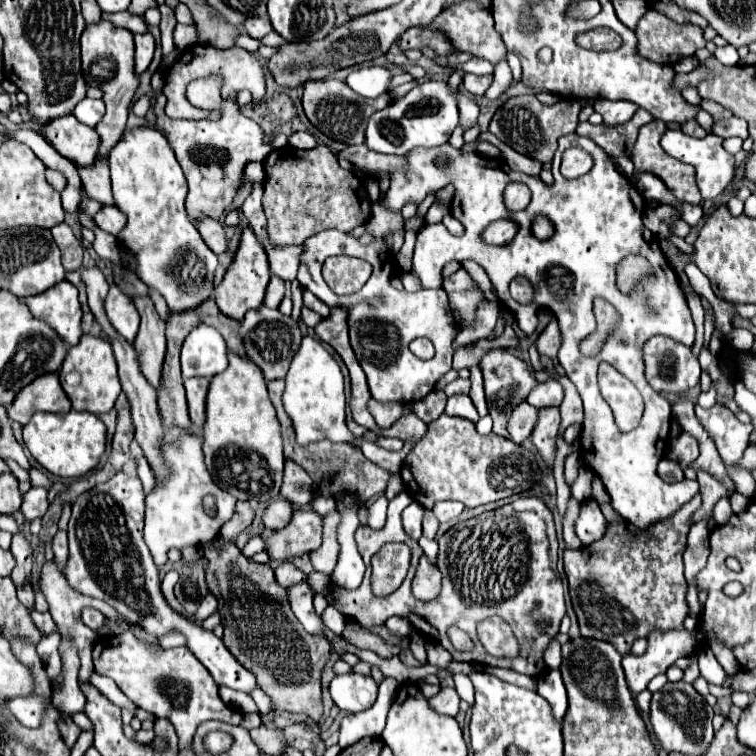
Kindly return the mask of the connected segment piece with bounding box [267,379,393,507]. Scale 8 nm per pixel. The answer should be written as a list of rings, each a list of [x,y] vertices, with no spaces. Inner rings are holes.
[[[283,379],[269,381],[267,389],[269,389],[271,403],[277,409],[277,417],[279,417],[281,427],[283,427],[283,451],[285,451],[285,457],[291,459],[293,463],[301,465],[311,475],[311,479],[313,479],[313,497],[339,499],[345,493],[349,493],[349,495],[357,497],[359,507],[365,507],[367,499],[371,499],[377,493],[385,493],[387,481],[389,481],[389,477],[393,477],[393,473],[383,469],[383,467],[379,467],[379,465],[375,465],[373,461],[369,461],[361,453],[359,447],[353,447],[349,443],[329,443],[329,441],[321,441],[321,443],[315,443],[315,445],[309,445],[309,447],[299,447],[295,443],[293,423],[289,421],[289,415],[285,413],[283,401],[281,401],[281,395],[283,395],[283,389],[285,389],[285,381]]]

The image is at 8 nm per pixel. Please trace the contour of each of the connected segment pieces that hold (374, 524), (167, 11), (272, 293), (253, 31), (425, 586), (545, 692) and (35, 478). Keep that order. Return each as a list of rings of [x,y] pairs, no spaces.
[[[381,495],[373,505],[367,507],[367,525],[371,529],[381,529],[385,525],[385,511],[387,511],[387,497]]]
[[[166,4],[158,6],[161,13],[160,33],[161,45],[163,45],[163,53],[173,51],[173,29],[177,24],[173,9]]]
[[[271,277],[269,285],[267,285],[267,293],[265,293],[265,305],[267,307],[279,307],[285,291],[283,291],[285,281],[281,281],[281,277]]]
[[[251,17],[249,21],[243,23],[243,27],[245,27],[245,31],[247,31],[253,39],[261,39],[261,37],[265,37],[269,31],[273,31],[271,21],[269,21],[267,17]]]
[[[421,559],[413,579],[413,595],[421,601],[431,601],[441,593],[441,573],[427,559]]]
[[[549,671],[547,675],[539,677],[537,693],[549,701],[553,717],[557,721],[563,721],[563,717],[565,717],[565,713],[569,709],[569,701],[567,701],[567,689],[563,685],[561,673],[559,671]]]
[[[32,467],[29,470],[29,476],[30,476],[32,486],[45,487],[45,489],[49,491],[49,489],[53,485],[53,482],[47,477],[45,473],[43,473],[42,471],[34,467]]]

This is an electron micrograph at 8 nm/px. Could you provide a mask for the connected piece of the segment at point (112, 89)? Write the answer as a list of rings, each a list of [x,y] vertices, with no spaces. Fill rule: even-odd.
[[[101,19],[99,23],[87,25],[83,35],[81,35],[81,59],[83,59],[83,73],[91,73],[97,81],[99,87],[103,89],[103,101],[107,105],[107,113],[103,119],[97,123],[97,133],[101,137],[101,149],[99,157],[107,157],[107,153],[117,145],[117,141],[123,135],[125,123],[127,123],[127,113],[129,105],[133,99],[133,93],[139,85],[139,79],[133,69],[133,35],[127,29],[115,27],[111,21]],[[111,73],[111,75],[109,75]]]

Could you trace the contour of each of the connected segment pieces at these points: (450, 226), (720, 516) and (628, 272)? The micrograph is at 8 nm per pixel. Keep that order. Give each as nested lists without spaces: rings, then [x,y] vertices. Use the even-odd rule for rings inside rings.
[[[451,213],[443,217],[442,223],[452,235],[460,236],[463,234],[463,225]]]
[[[719,499],[719,503],[715,505],[715,511],[713,511],[713,517],[719,525],[723,525],[725,521],[729,521],[729,517],[733,515],[733,509],[731,509],[731,503],[729,499]]]
[[[626,257],[617,267],[617,286],[624,294],[629,294],[639,279],[648,273],[650,264],[643,257]]]

